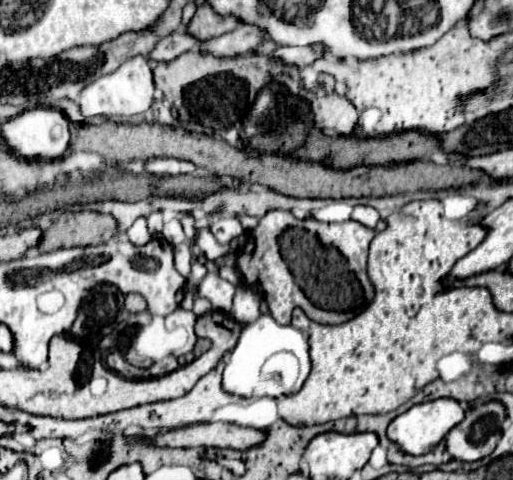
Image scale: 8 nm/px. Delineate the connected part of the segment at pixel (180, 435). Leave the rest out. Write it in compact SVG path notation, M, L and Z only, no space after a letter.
M195 423L185 429L173 429L151 439L155 445L165 447L225 447L247 451L261 445L267 433L253 427L239 427L231 423Z

